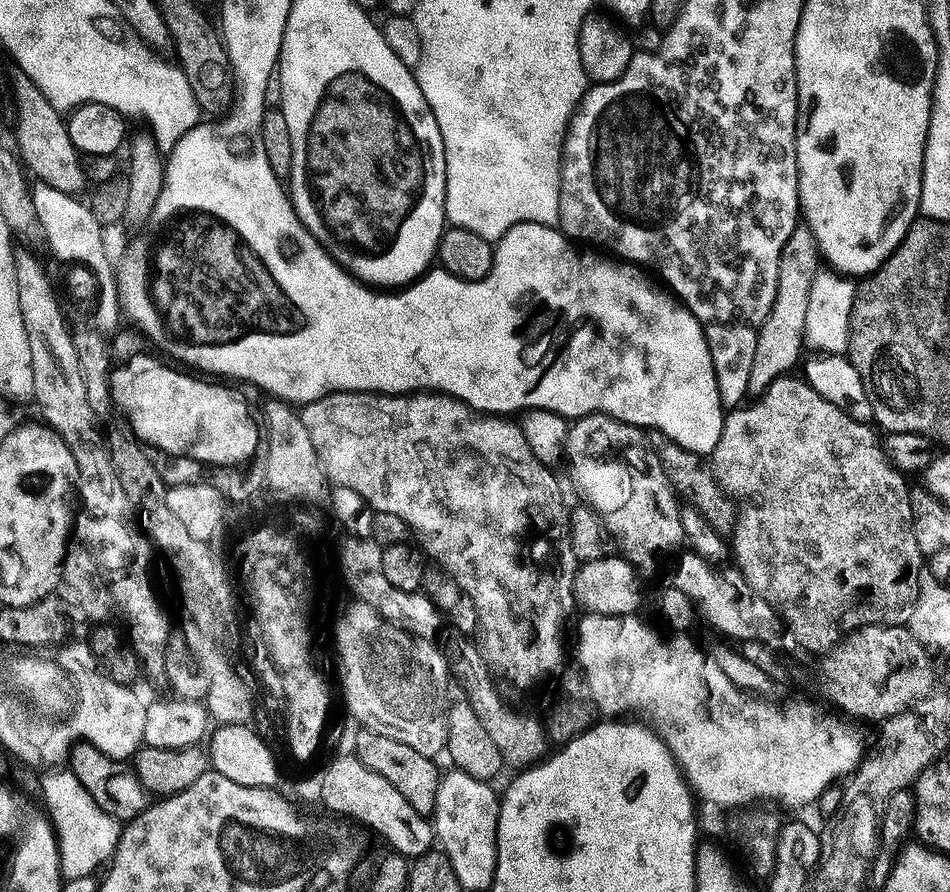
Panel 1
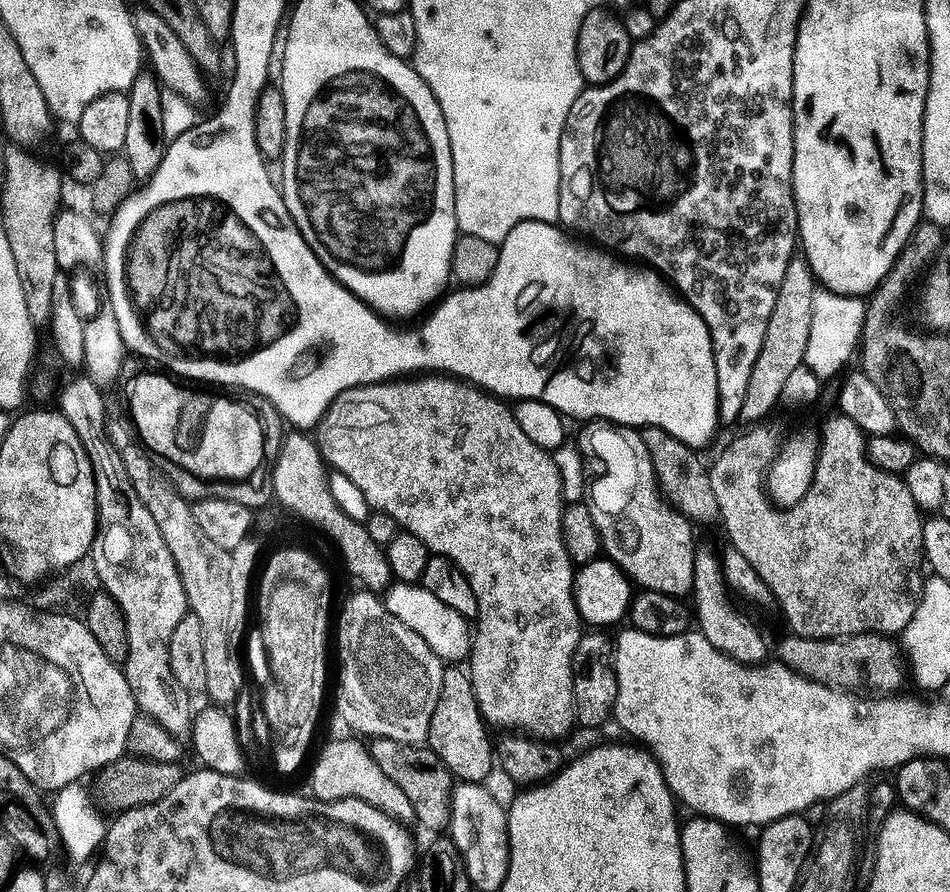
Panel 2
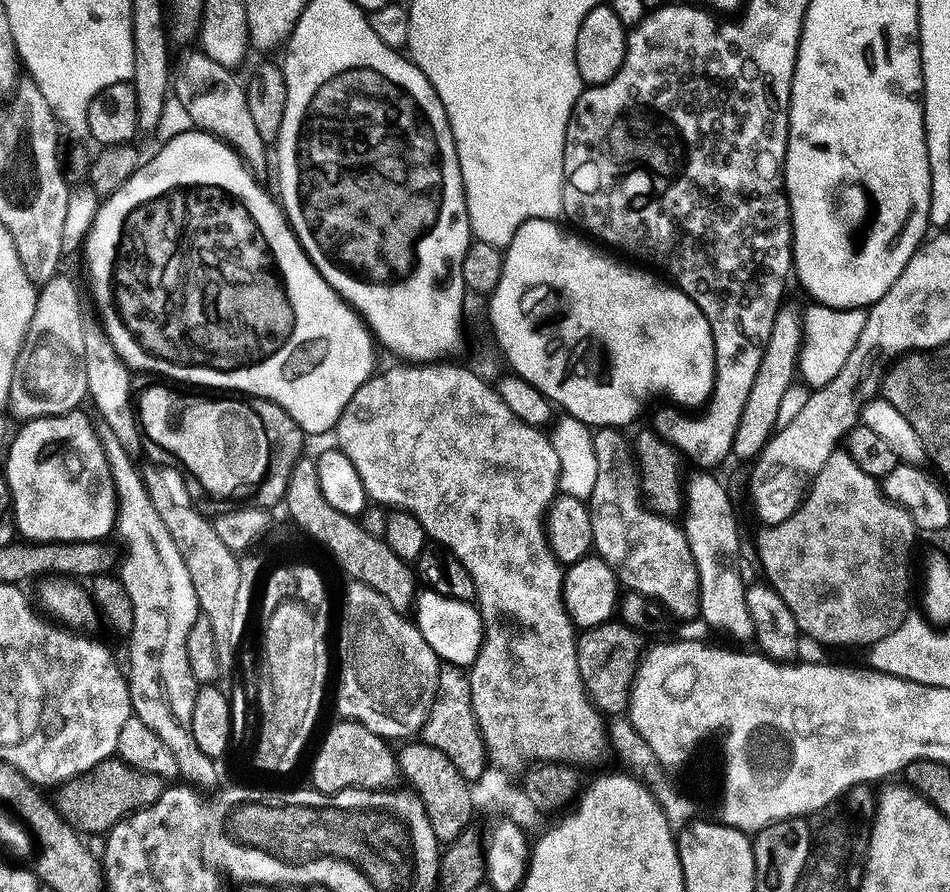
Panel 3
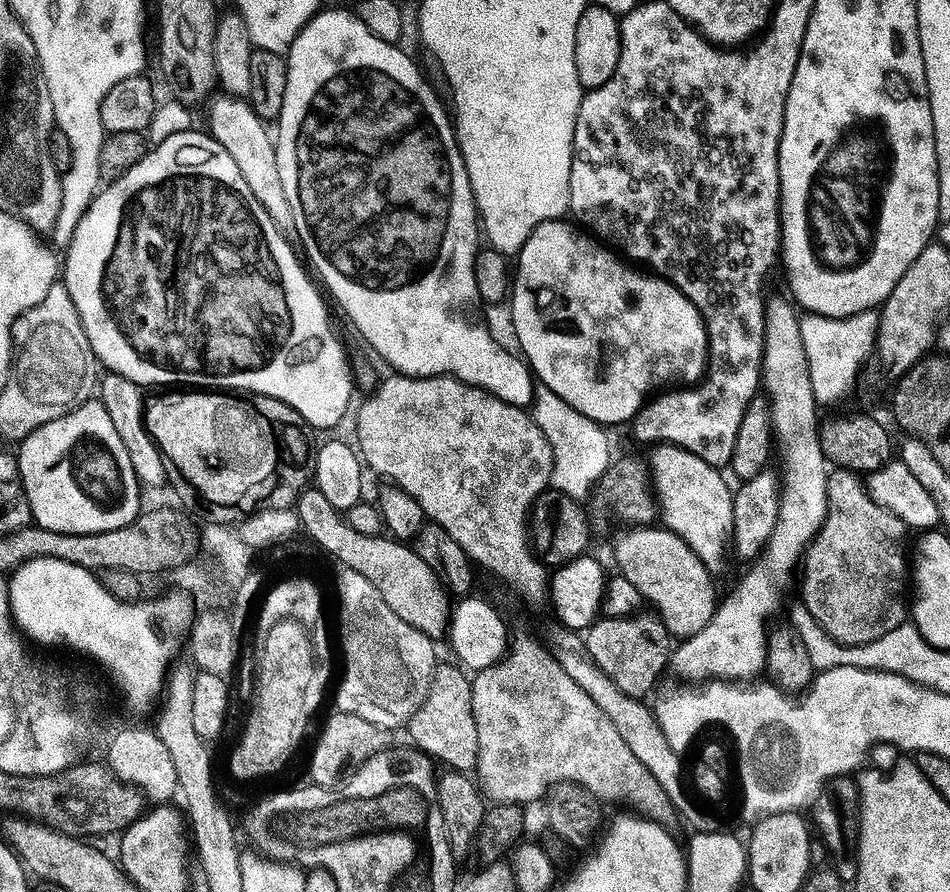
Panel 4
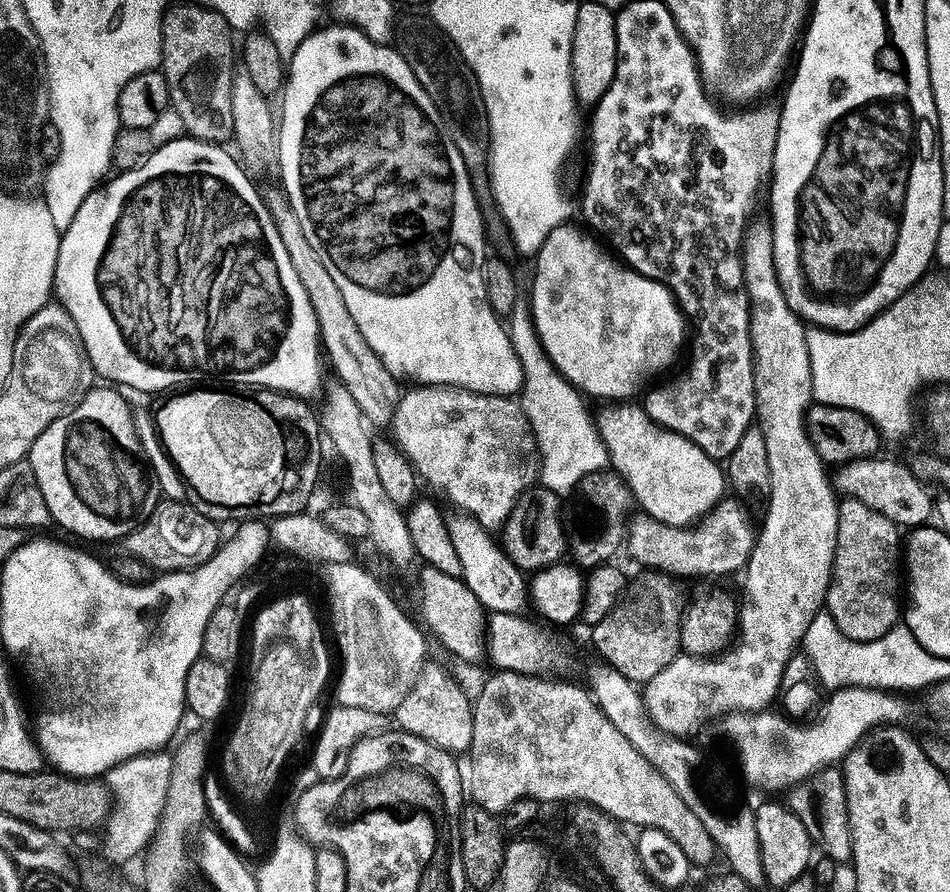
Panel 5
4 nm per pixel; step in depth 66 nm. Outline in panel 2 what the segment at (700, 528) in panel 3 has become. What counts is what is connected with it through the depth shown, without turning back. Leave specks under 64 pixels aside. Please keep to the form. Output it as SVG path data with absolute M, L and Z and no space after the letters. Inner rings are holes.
M701 551L696 557L696 587L694 589L694 616L698 621L698 631L708 639L710 646L714 646L714 650L726 654L731 660L737 660L739 664L749 666L763 665L769 659L770 644L768 648L763 634L738 609L732 608L731 602L728 601L728 595L730 595L730 589L724 579L724 570L721 561L717 557L715 560L710 553Z

